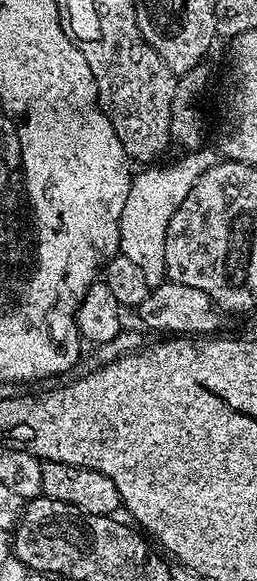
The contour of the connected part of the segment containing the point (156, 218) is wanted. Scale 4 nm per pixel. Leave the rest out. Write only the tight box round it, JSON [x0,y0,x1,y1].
[120,147,222,287]

